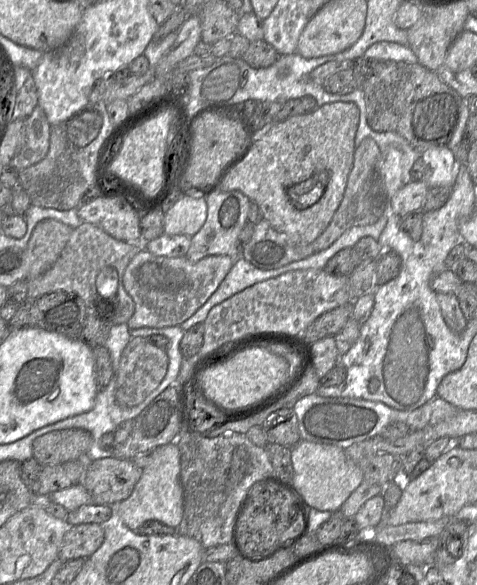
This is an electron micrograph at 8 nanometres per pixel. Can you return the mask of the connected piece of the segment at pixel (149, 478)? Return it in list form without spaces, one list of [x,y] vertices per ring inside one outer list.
[[[170,442],[153,449],[150,457],[150,462],[147,464],[147,466],[145,466],[142,469],[142,475],[137,484],[135,485],[132,493],[125,500],[121,501],[117,505],[111,505],[111,506],[115,507],[116,519],[124,523],[128,528],[130,528],[134,532],[136,532],[140,528],[140,526],[148,520],[159,521],[167,526],[178,528],[183,517],[183,488],[180,483],[180,452],[176,442]]]

